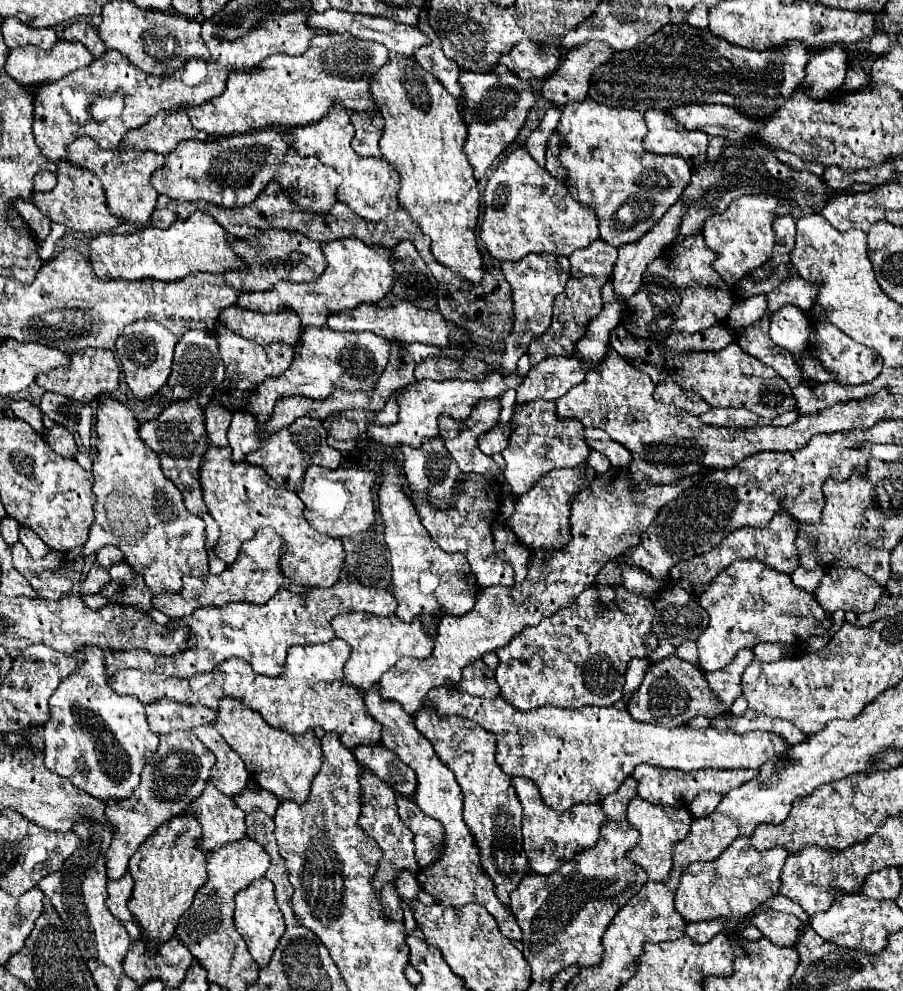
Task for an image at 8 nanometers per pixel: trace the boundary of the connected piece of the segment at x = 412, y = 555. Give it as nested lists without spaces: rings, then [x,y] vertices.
[[[393,462],[383,466],[385,476],[379,488],[379,512],[385,524],[385,542],[391,552],[391,566],[393,566],[393,596],[397,598],[395,614],[403,620],[415,620],[423,614],[439,616],[453,614],[463,616],[467,614],[477,598],[477,580],[465,562],[461,552],[449,554],[441,552],[441,548],[429,538],[429,532],[417,518],[417,510],[413,508],[411,500],[403,494],[401,476]]]

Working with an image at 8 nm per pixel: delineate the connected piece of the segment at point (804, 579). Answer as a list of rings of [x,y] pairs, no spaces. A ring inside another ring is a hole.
[[[817,566],[817,568],[813,568],[813,570],[805,570],[805,568],[795,568],[795,572],[791,574],[791,580],[793,580],[793,584],[797,586],[797,588],[801,588],[801,590],[809,590],[811,594],[813,594],[813,590],[817,588],[817,582],[819,582],[819,578],[821,578],[821,574],[825,574],[825,570],[821,568],[821,566]]]

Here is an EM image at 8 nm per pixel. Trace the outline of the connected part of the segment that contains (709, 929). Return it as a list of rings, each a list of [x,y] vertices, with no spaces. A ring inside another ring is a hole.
[[[695,922],[695,924],[687,924],[685,926],[685,934],[695,944],[709,942],[717,932],[721,932],[721,926],[717,926],[717,922]]]

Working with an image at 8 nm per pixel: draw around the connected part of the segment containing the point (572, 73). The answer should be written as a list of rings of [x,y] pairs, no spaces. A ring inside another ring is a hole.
[[[597,40],[569,50],[553,76],[543,82],[543,96],[557,106],[565,106],[569,100],[585,100],[591,74],[597,66],[609,62],[611,56],[613,48]]]

